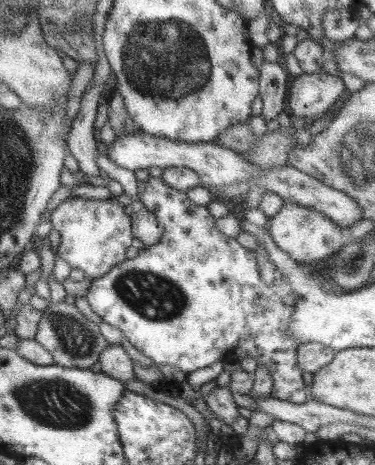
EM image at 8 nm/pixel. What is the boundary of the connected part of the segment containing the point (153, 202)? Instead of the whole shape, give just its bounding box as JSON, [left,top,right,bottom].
[84,177,311,404]

